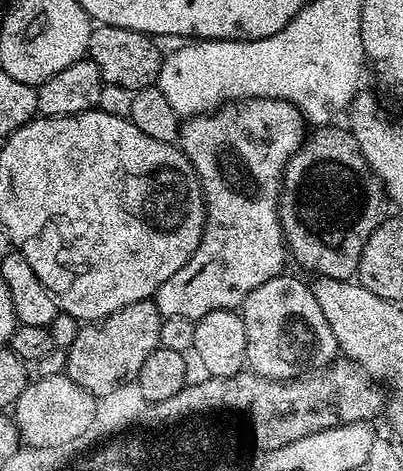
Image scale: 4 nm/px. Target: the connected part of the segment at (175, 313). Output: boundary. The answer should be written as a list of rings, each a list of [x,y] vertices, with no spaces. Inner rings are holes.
[[[267,95],[255,96],[245,101],[233,100],[199,117],[189,117],[180,126],[178,144],[200,176],[206,219],[198,251],[190,255],[182,271],[174,271],[174,275],[158,287],[154,300],[161,318],[177,317],[198,322],[210,315],[210,311],[239,310],[250,291],[285,272],[286,238],[280,225],[280,190],[288,160],[304,144],[306,122],[300,110],[290,102]]]

